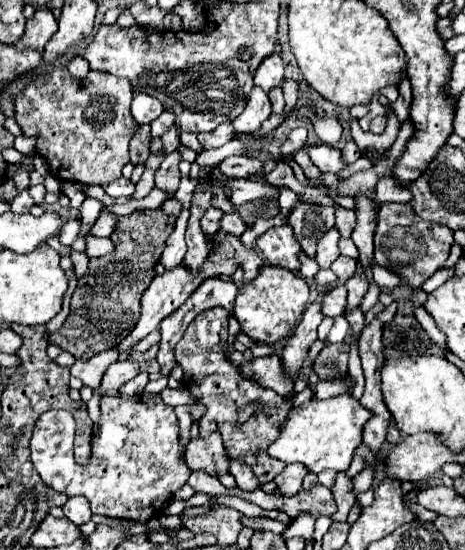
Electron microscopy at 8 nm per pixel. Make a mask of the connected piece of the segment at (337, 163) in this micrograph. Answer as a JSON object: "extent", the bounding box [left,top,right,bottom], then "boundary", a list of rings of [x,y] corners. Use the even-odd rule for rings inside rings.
{"extent":[308,143,348,173],"boundary":[[[316,143],[310,147],[308,151],[312,163],[320,169],[320,171],[330,171],[330,173],[340,173],[348,163],[344,161],[342,157],[342,151],[338,147],[332,147],[332,145],[326,145],[326,143]]]}

